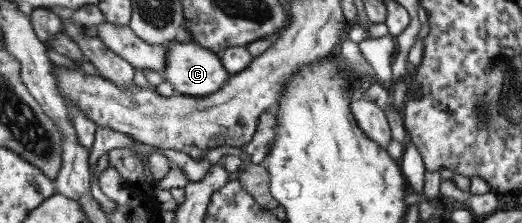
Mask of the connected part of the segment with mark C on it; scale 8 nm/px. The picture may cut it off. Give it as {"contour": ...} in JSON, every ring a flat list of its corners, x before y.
{"contour":[[194,42,186,44,168,44,168,64,161,73,162,77,174,87,177,94,190,97,204,97,215,94,222,90,230,82,230,74,224,63,222,63,221,54,214,53]]}

